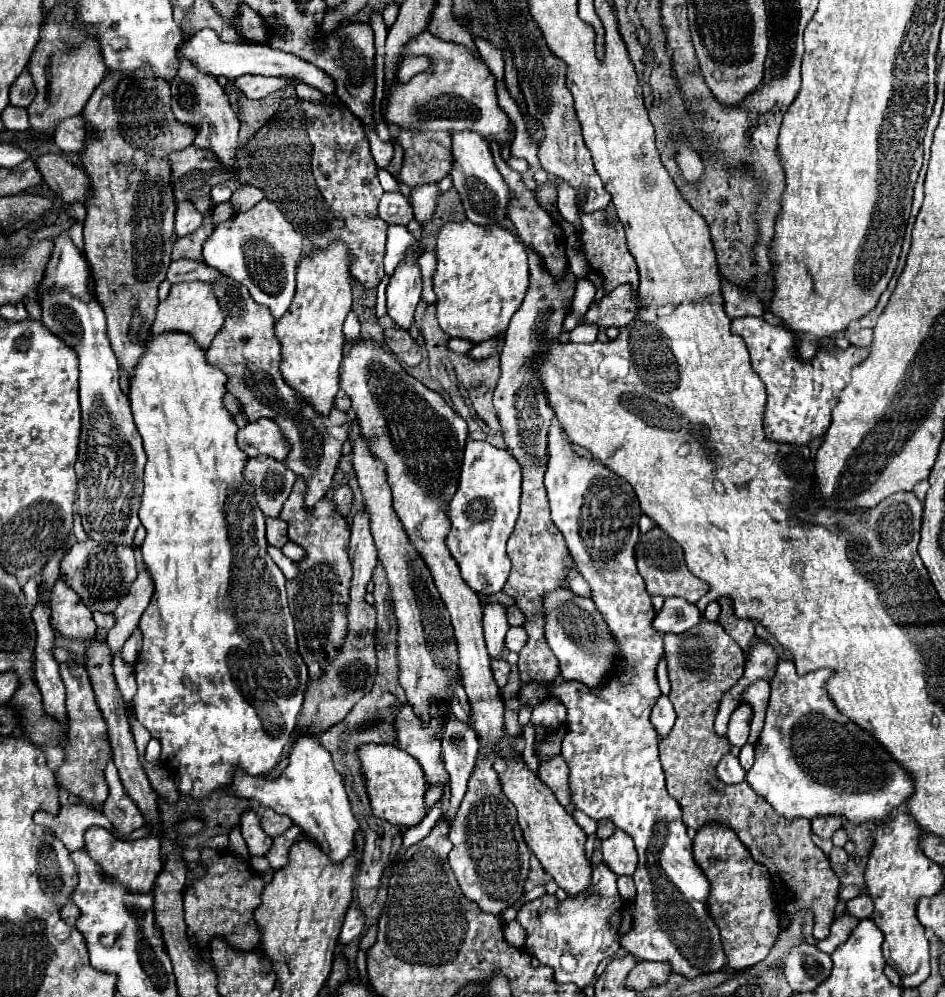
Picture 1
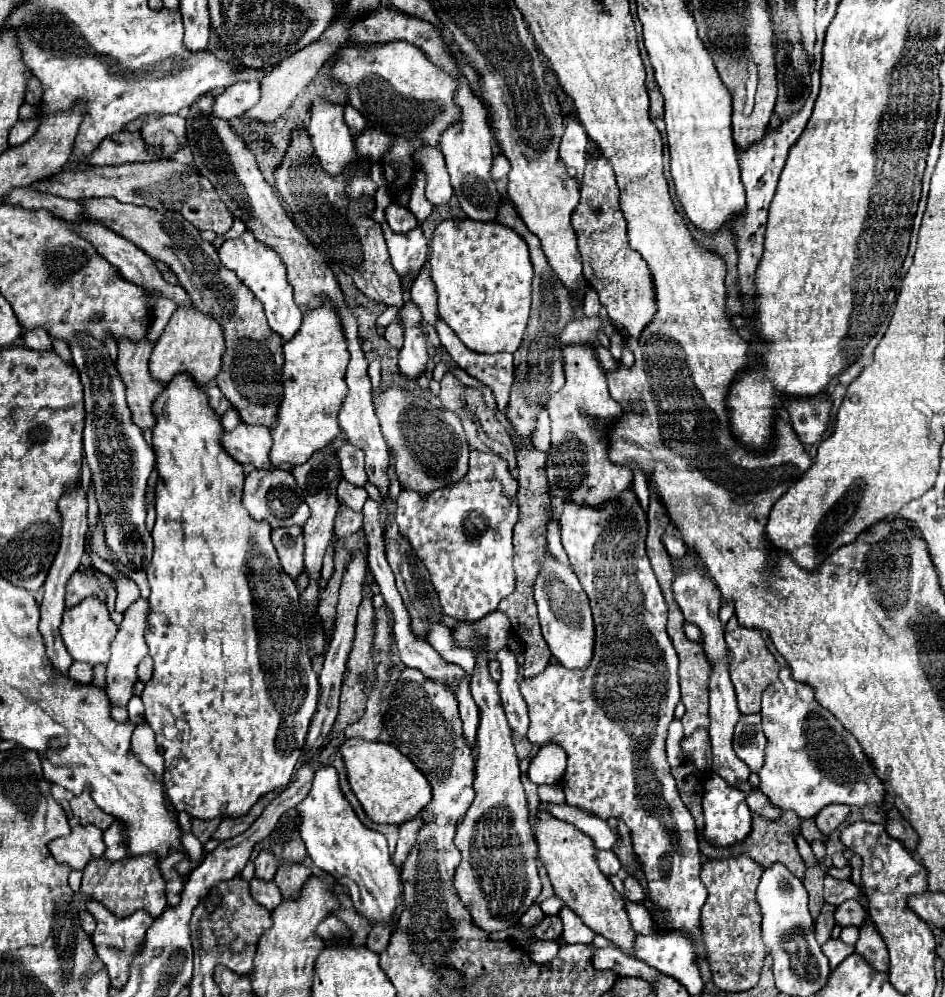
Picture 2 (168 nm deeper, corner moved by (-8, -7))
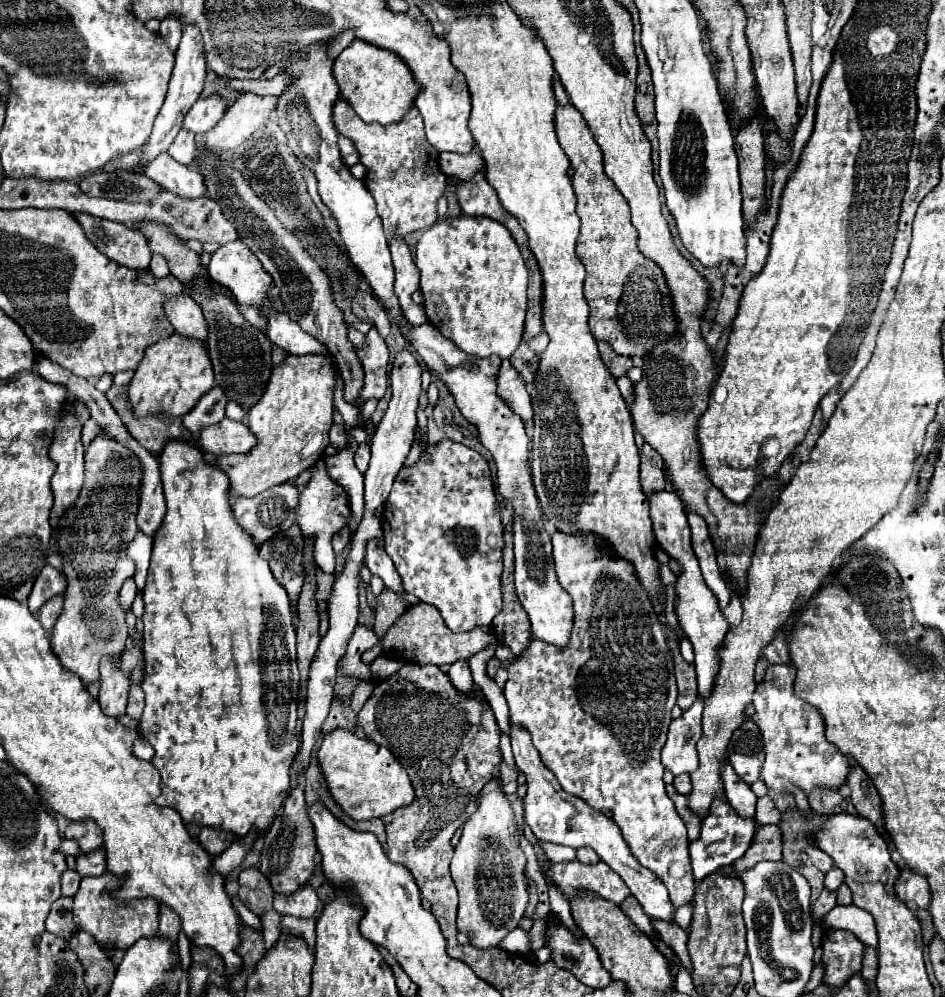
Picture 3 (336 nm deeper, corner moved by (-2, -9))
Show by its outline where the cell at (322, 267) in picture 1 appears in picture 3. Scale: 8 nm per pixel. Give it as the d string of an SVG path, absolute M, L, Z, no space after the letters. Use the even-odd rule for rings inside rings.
M287 354L281 364L273 368L265 396L249 410L249 428L257 436L257 446L247 454L221 456L215 464L227 472L231 480L231 496L257 496L271 486L297 478L305 468L313 466L329 444L329 428L333 426L333 392L337 384L337 368L323 354Z

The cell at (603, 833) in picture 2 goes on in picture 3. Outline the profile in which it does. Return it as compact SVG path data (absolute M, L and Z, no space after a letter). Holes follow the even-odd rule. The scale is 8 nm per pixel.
M509 722L509 726L511 726L509 736L511 736L515 764L527 776L527 796L523 800L525 802L525 822L533 830L533 834L543 842L555 842L555 844L571 846L575 850L585 848L585 846L593 848L599 854L599 858L605 864L609 864L623 878L623 882L627 884L631 894L639 900L639 904L643 906L643 910L647 912L649 918L661 918L661 920L671 922L675 908L669 904L669 894L667 894L665 884L653 872L649 872L635 860L635 856L631 854L629 846L625 844L617 824L613 824L613 820L609 820L603 812L589 808L583 800L577 800L577 796L565 794L565 790L557 784L557 780L553 780L553 772L549 772L541 764L541 758L531 744L529 732L521 724Z

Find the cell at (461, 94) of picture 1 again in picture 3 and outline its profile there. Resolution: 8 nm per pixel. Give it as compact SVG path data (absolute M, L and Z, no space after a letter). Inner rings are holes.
M353 40L333 62L333 78L339 86L339 96L349 102L349 106L365 122L379 122L383 126L397 124L413 108L419 84L411 76L407 64L395 54L383 48L373 48L363 40Z

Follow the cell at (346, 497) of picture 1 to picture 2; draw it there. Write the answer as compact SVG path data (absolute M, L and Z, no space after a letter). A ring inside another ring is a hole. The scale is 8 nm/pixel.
M341 508L335 518L335 536L337 538L347 538L355 534L363 526L363 514L355 512L351 508Z

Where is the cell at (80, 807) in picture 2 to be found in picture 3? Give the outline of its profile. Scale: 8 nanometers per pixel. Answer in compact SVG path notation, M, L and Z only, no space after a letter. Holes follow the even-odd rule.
M91 818L69 822L69 826L65 830L65 838L75 838L83 852L91 852L91 850L103 846L101 828L97 828L97 824Z

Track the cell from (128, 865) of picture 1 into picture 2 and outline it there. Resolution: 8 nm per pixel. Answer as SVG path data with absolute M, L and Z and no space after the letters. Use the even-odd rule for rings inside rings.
M153 854L145 856L127 856L119 862L109 862L103 858L91 860L83 870L81 894L91 896L111 910L117 918L127 918L137 910L145 910L149 916L159 918L167 908L165 900L165 882L161 878L157 858Z

